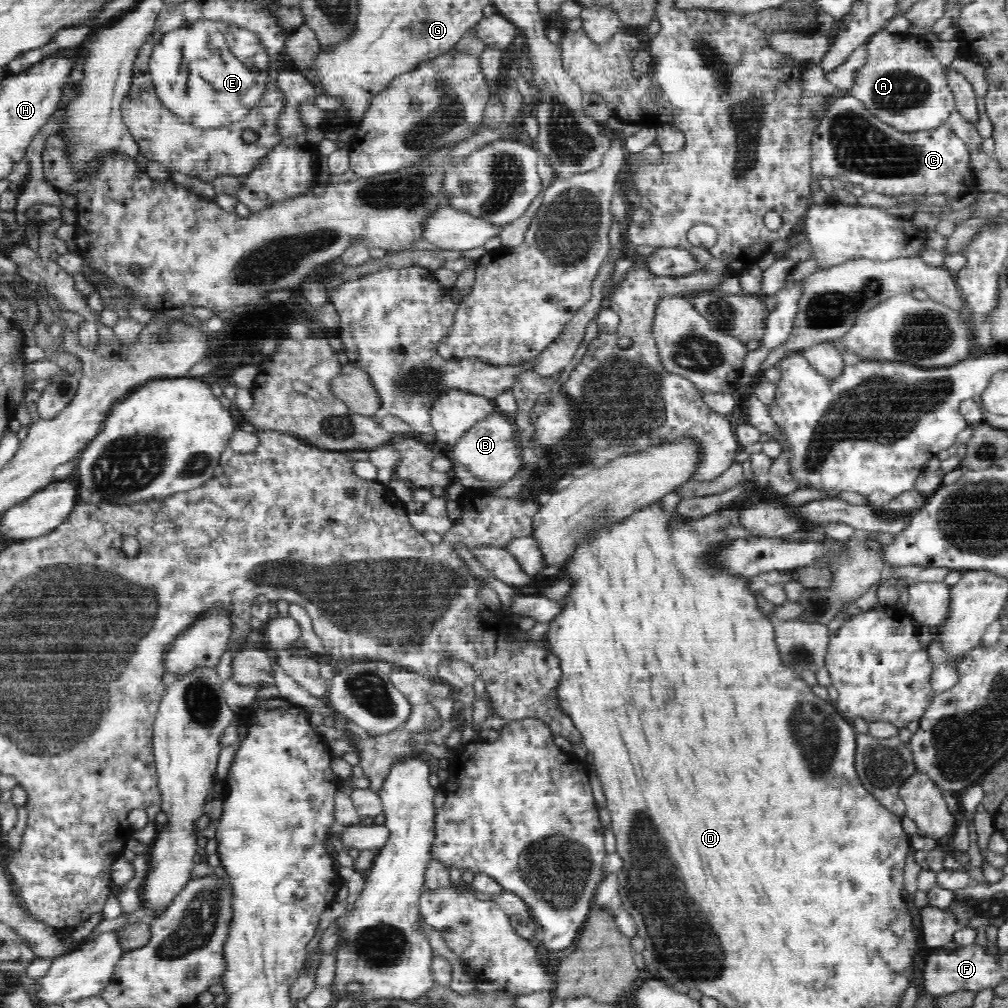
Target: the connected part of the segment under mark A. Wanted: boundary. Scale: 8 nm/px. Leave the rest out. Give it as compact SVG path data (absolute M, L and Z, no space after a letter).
M882 29L866 43L866 53L870 54L870 60L857 70L854 84L847 93L863 102L870 114L900 132L926 131L947 123L954 109L954 94L944 78L942 64L923 38L908 32L895 34Z

